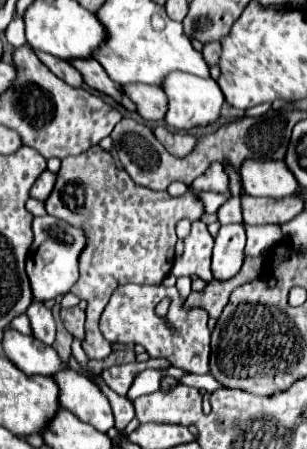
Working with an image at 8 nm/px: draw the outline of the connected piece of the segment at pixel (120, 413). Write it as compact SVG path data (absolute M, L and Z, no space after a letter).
M73 355L69 357L69 363L71 363L71 369L73 369L73 371L77 371L77 373L81 373L83 377L87 377L89 381L93 381L93 383L101 389L101 393L109 399L109 403L111 403L111 407L113 407L113 415L115 415L115 427L123 431L129 421L135 417L133 403L131 403L127 397L121 397L121 395L117 395L117 393L111 393L109 387L105 385L105 381L103 381L99 375L91 375L89 371L85 371Z

